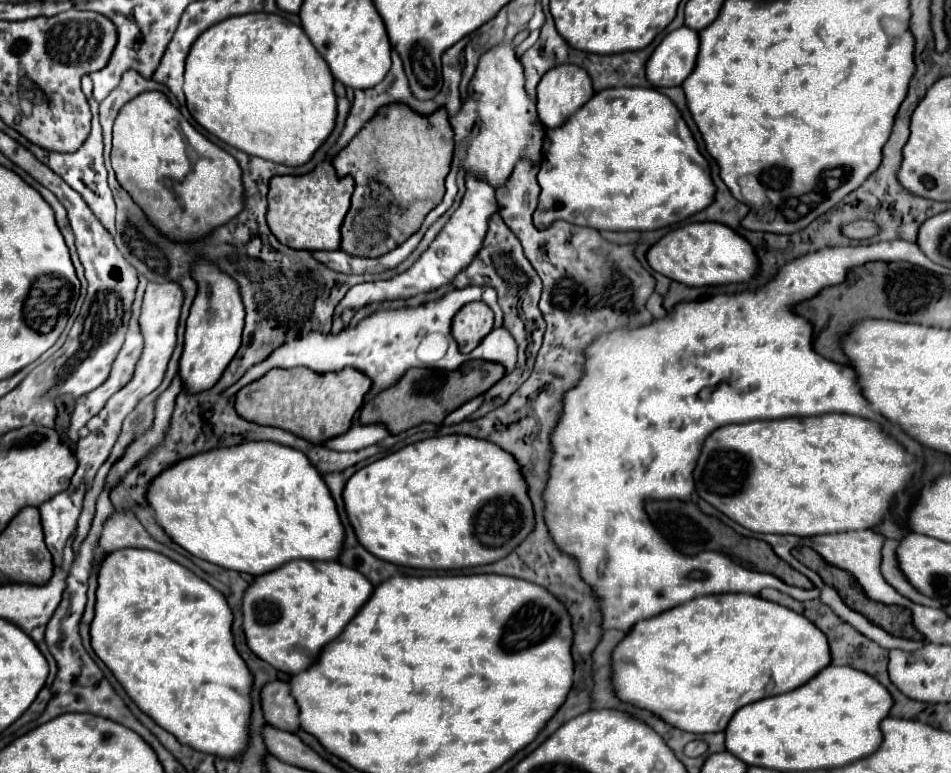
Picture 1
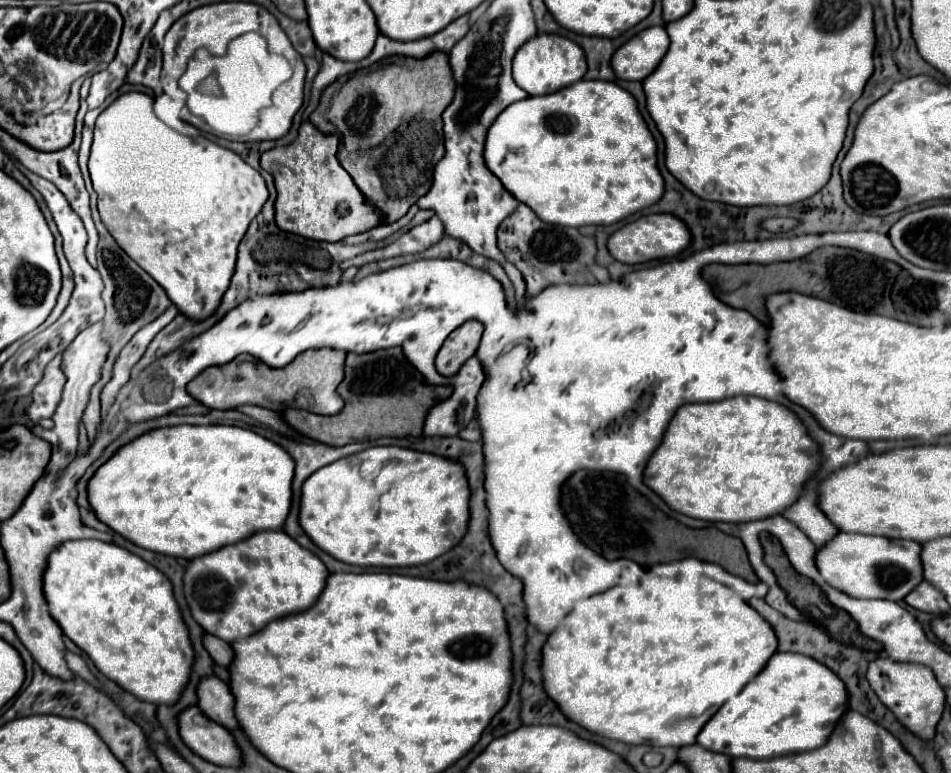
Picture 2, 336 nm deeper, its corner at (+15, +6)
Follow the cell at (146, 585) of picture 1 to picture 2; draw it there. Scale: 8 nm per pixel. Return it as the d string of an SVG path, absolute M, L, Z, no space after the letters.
M69 540L49 554L43 576L43 592L49 614L61 626L63 634L73 640L109 680L139 700L151 704L175 704L189 680L193 664L193 646L179 606L173 598L171 582L139 556L101 540Z

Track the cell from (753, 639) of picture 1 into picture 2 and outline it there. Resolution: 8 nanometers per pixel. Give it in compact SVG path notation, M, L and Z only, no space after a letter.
M707 576L639 578L639 580L621 578L617 582L617 586L609 588L601 594L595 594L591 598L577 600L573 610L569 612L569 616L565 616L565 620L561 620L561 624L557 624L549 632L549 638L541 650L541 678L543 678L543 688L545 688L547 696L559 706L559 710L569 720L573 720L581 728L585 728L593 734L599 734L603 738L611 738L611 740L625 742L625 744L681 748L681 746L689 746L695 742L697 734L707 724L707 720L721 708L721 704L725 704L731 696L739 694L743 690L743 686L763 670L763 666L775 654L775 650L777 650L777 640L775 640L775 632L771 630L771 626L757 612L753 612L753 608L745 600L741 600L731 588L725 588L723 584L719 584Z

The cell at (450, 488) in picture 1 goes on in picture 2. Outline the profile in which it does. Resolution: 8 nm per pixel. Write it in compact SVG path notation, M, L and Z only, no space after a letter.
M373 446L313 472L301 488L299 524L307 536L335 560L353 566L403 568L431 562L453 548L469 520L469 488L465 470L453 460L397 446Z

